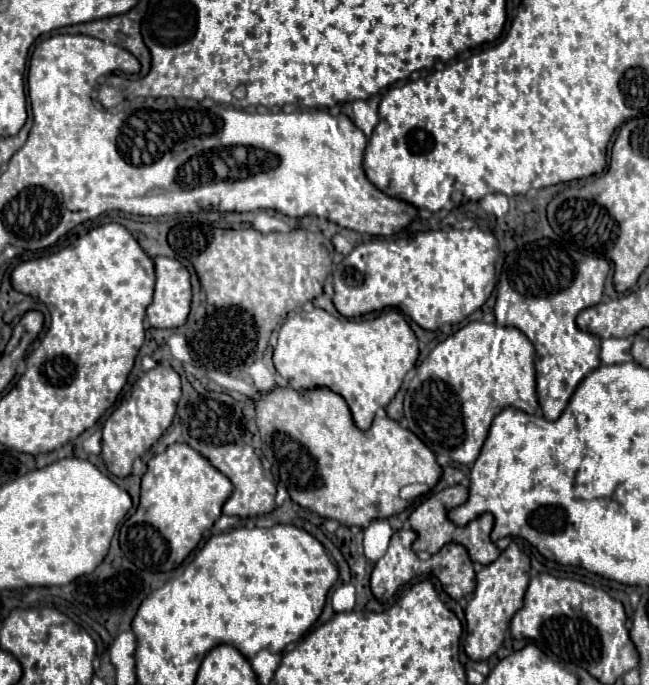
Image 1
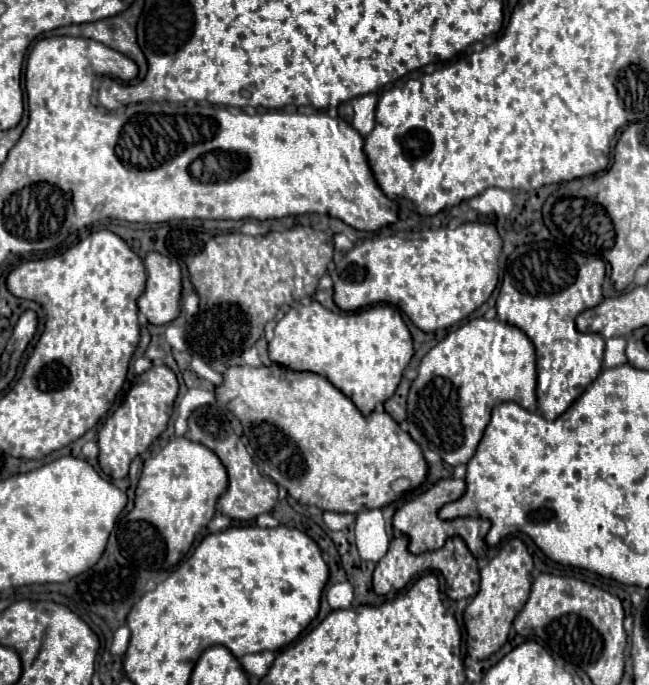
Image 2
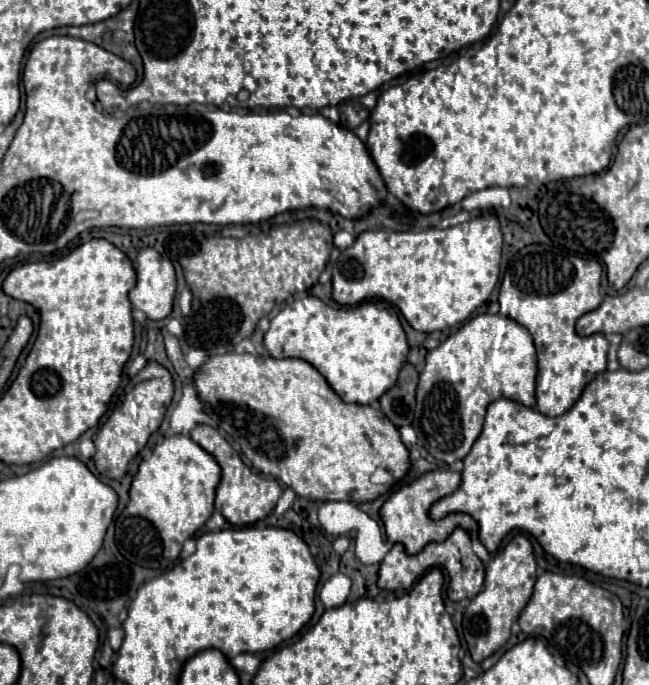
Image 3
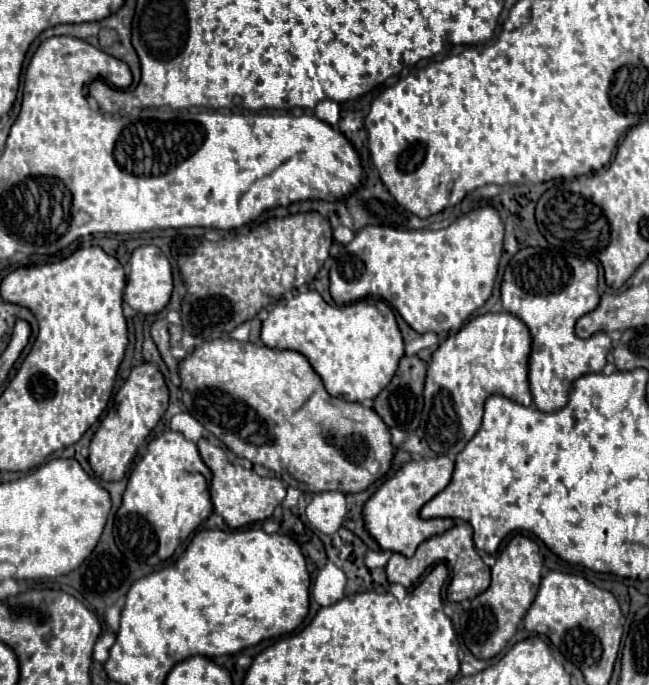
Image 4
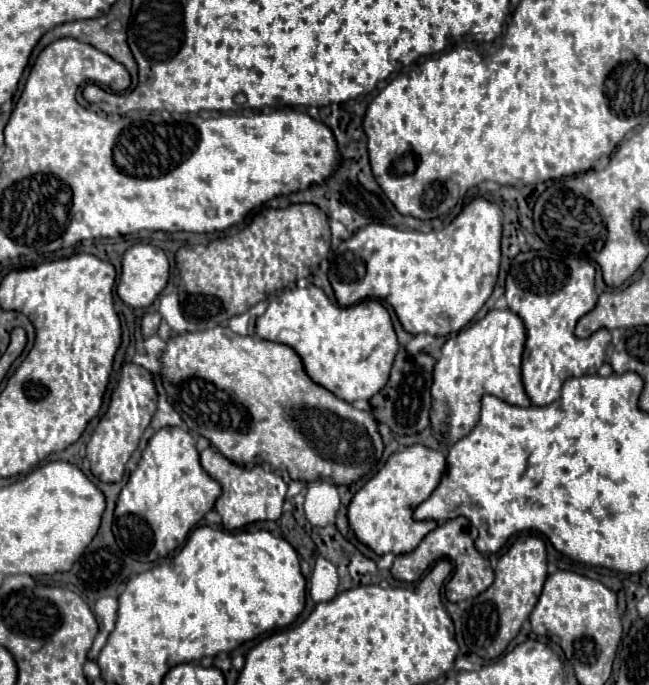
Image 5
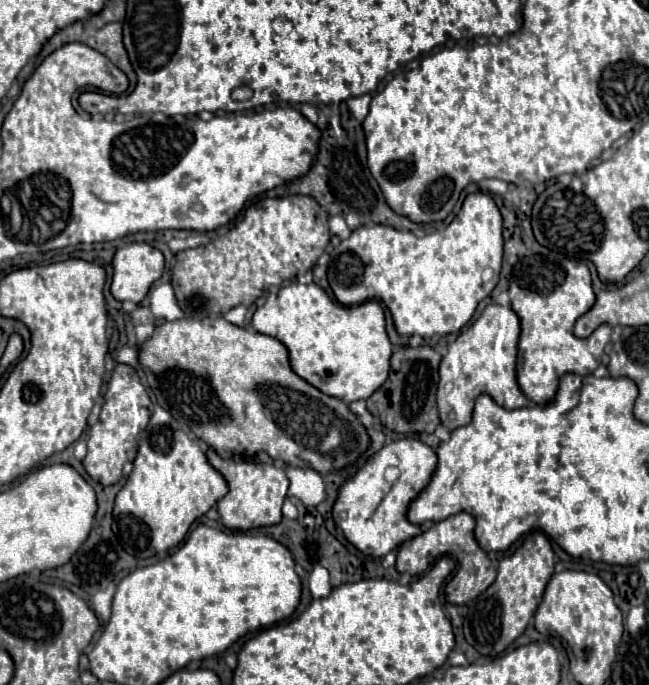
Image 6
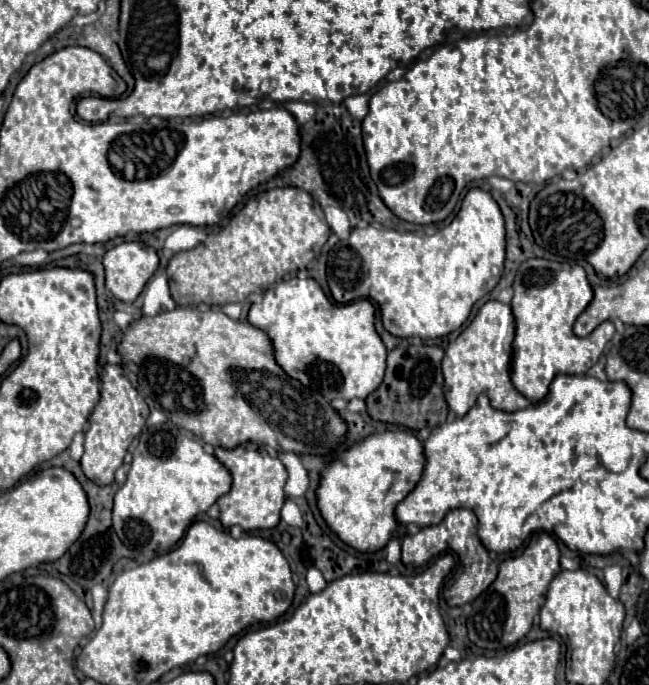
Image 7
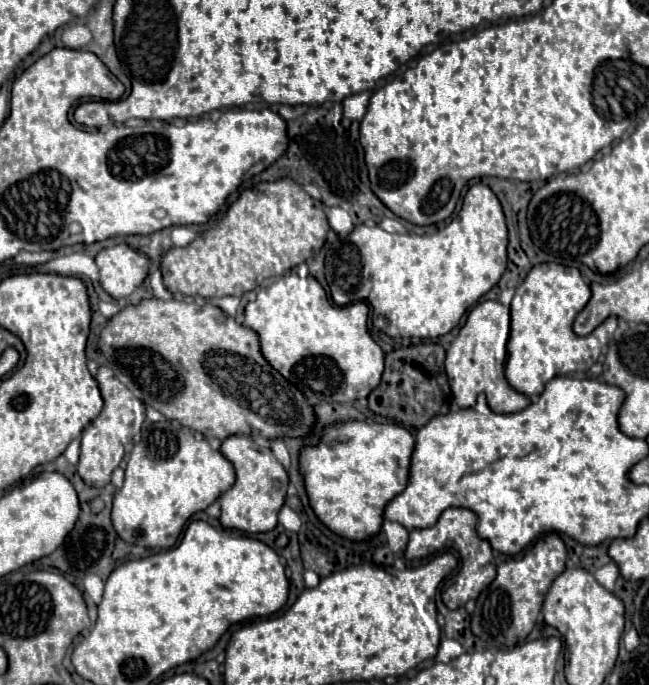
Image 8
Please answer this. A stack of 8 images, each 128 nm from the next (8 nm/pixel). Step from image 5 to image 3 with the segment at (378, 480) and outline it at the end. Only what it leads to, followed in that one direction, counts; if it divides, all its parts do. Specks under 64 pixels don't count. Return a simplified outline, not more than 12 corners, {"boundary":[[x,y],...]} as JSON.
{"boundary":[[440,468],[398,488],[382,506],[386,538],[418,554],[470,516],[432,520],[430,506],[456,492],[460,472]]}

